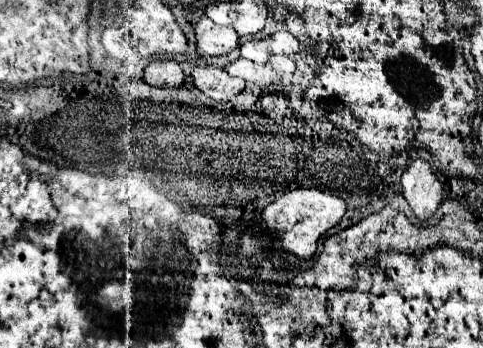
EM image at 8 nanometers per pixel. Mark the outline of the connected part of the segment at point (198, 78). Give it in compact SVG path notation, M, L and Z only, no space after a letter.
M198 65L192 69L192 79L196 89L206 93L214 101L230 101L236 93L244 89L242 79L230 77L224 69L214 65Z

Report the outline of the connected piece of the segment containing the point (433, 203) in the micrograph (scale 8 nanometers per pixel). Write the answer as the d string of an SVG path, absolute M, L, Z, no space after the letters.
M414 159L412 165L402 173L402 195L420 221L432 217L442 203L442 193L442 183L426 159Z

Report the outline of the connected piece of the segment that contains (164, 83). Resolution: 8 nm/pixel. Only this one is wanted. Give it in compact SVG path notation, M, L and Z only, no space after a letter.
M154 59L154 63L144 69L144 81L158 87L180 87L184 73L174 59Z

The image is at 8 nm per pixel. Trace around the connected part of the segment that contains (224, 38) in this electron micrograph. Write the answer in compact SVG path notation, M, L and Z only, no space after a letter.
M202 17L200 23L196 23L196 43L198 53L208 57L222 57L238 43L238 33L230 27L220 27L212 23L208 17Z

